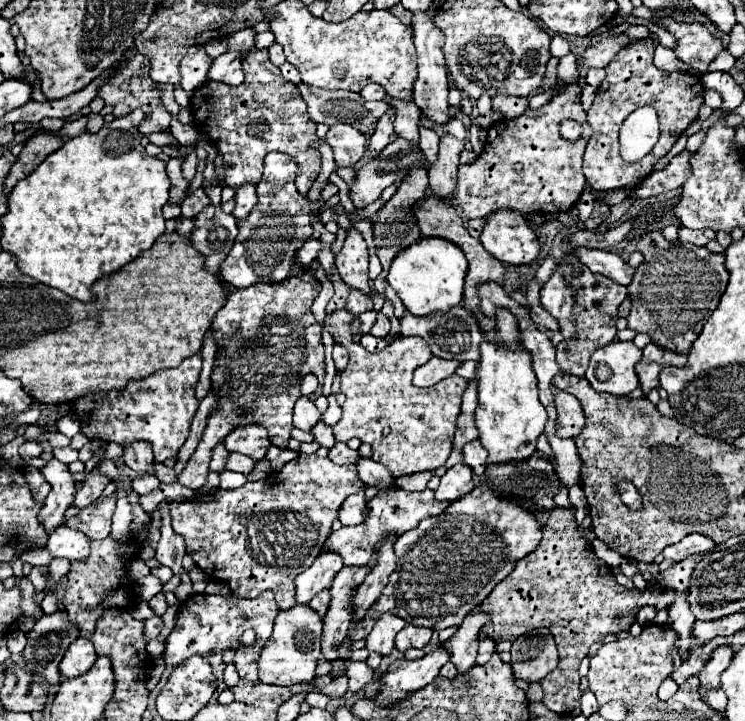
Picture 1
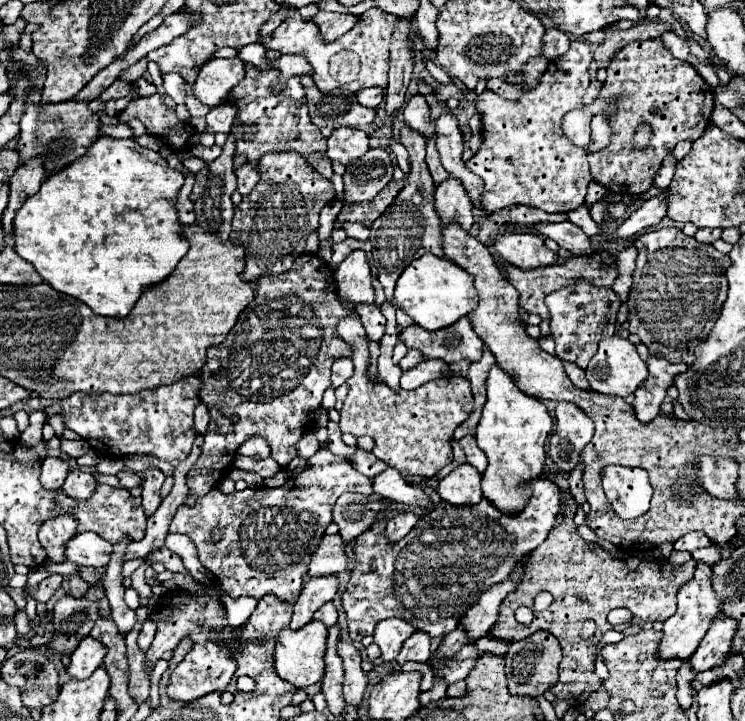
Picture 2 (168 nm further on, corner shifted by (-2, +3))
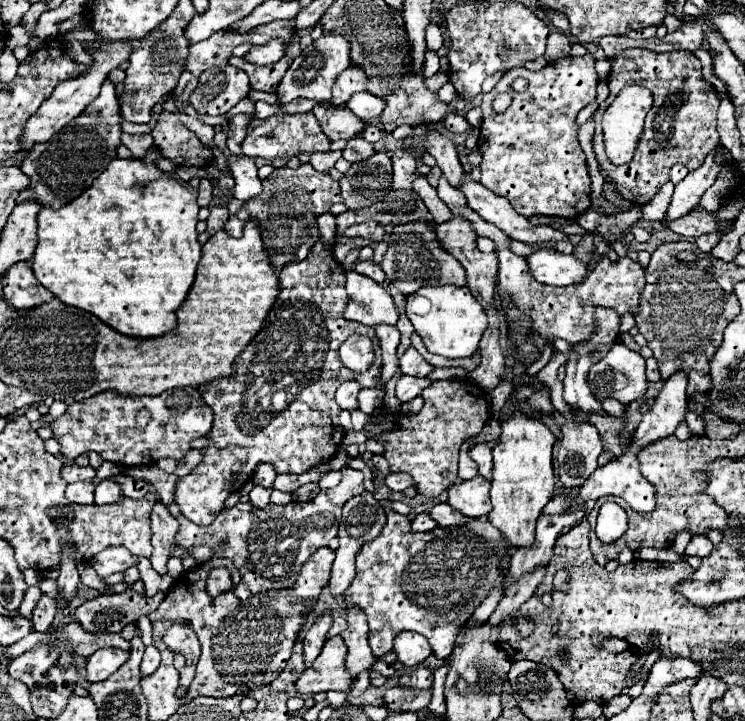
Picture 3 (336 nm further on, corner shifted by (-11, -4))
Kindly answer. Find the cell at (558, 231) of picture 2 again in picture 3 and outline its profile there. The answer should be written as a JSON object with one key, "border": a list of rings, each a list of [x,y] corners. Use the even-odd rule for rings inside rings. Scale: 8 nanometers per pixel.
{"border":[[[465,173],[465,179],[463,179],[463,183],[461,183],[461,187],[459,187],[461,191],[463,191],[463,195],[467,197],[467,203],[479,213],[479,217],[483,217],[487,223],[493,223],[495,227],[499,227],[501,231],[505,231],[511,239],[517,239],[517,241],[523,241],[523,243],[529,243],[529,245],[555,245],[555,243],[559,243],[559,241],[571,241],[569,239],[569,235],[565,235],[563,231],[559,231],[559,229],[553,229],[553,227],[549,227],[549,225],[533,225],[529,219],[523,219],[523,215],[519,215],[513,207],[511,207],[511,203],[507,201],[507,199],[503,199],[501,195],[495,195],[493,191],[489,191],[487,187],[483,187],[481,183],[477,183],[477,181],[473,181],[471,179],[471,173]]]}

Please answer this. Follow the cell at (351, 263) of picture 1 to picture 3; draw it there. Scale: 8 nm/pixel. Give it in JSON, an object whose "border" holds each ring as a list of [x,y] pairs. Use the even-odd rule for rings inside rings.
{"border":[[[355,271],[347,273],[347,295],[349,303],[345,309],[345,317],[351,321],[359,321],[363,325],[389,323],[395,325],[399,313],[391,295],[383,289],[383,285],[373,279],[359,275]]]}

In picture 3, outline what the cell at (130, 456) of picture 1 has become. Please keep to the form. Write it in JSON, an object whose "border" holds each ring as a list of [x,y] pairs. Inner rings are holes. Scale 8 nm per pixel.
{"border":[[[157,501],[151,511],[151,529],[153,529],[153,555],[151,565],[159,575],[167,573],[167,559],[171,557],[171,547],[175,545],[175,531],[179,523],[177,519],[167,511],[167,507]]]}

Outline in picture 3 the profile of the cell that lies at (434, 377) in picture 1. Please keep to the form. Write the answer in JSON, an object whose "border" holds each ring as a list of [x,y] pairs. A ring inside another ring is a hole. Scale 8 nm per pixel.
{"border":[[[403,375],[401,379],[399,379],[399,383],[397,383],[397,397],[399,397],[399,401],[401,403],[405,403],[405,401],[411,401],[413,397],[417,397],[425,387],[429,387],[433,381],[431,379],[427,379],[427,377],[411,377],[411,375]]]}

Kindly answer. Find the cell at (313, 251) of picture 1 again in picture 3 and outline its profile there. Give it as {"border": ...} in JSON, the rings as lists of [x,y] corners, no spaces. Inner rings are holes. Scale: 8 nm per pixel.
{"border":[[[331,213],[319,217],[319,227],[321,227],[321,241],[329,243],[335,239],[335,217],[331,217]]]}

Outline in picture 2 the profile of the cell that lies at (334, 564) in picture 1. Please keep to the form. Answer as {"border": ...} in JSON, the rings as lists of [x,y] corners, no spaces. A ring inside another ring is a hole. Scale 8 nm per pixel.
{"border":[[[322,576],[322,578],[310,578],[296,604],[294,604],[294,614],[292,614],[292,622],[290,628],[298,630],[302,628],[302,624],[308,624],[312,620],[312,614],[322,608],[322,604],[330,602],[338,592],[338,578],[336,576]]]}

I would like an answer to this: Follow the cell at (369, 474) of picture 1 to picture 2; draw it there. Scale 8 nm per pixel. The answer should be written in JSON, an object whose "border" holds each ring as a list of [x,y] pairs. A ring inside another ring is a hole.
{"border":[[[386,468],[382,474],[378,474],[374,478],[374,492],[380,494],[382,498],[390,498],[394,502],[400,502],[400,504],[412,504],[412,506],[430,506],[432,500],[430,496],[414,486],[414,484],[408,484],[398,470],[394,468]]]}

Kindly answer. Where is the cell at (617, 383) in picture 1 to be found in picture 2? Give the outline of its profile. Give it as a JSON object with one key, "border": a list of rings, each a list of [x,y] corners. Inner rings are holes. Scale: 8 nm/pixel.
{"border":[[[620,336],[602,338],[598,352],[592,356],[586,368],[586,378],[596,392],[612,394],[620,398],[626,398],[628,394],[632,394],[646,380],[646,376],[648,376],[648,368],[646,368],[646,362],[638,356],[636,346],[630,340],[620,338]]]}

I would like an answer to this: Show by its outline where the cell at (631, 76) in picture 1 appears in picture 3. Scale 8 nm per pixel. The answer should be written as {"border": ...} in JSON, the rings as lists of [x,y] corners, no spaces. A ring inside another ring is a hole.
{"border":[[[627,49],[611,59],[611,75],[608,77],[609,96],[599,107],[605,110],[615,99],[615,95],[625,85],[641,85],[653,93],[653,107],[647,113],[647,125],[637,143],[635,157],[629,165],[611,165],[606,156],[601,113],[593,115],[595,137],[593,149],[603,167],[605,175],[615,183],[619,195],[631,203],[645,205],[653,199],[663,183],[669,181],[669,169],[675,163],[683,163],[689,171],[695,171],[703,159],[715,151],[719,143],[717,133],[717,109],[719,95],[711,83],[701,75],[701,63],[691,51],[671,51],[653,53],[649,49]]]}

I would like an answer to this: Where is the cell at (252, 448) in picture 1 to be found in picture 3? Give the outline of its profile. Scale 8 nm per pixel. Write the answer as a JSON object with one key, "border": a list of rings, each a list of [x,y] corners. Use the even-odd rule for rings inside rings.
{"border":[[[259,463],[251,479],[253,479],[253,483],[255,483],[255,485],[271,487],[271,485],[273,485],[273,481],[275,481],[275,475],[277,475],[277,473],[275,473],[275,469],[273,469],[273,465],[271,465],[271,463]]]}

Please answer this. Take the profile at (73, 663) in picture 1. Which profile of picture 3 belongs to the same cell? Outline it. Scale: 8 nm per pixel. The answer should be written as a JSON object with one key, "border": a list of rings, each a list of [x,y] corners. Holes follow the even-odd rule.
{"border":[[[97,649],[89,659],[87,659],[87,681],[103,681],[111,673],[115,673],[125,661],[129,659],[129,651],[123,649]]]}

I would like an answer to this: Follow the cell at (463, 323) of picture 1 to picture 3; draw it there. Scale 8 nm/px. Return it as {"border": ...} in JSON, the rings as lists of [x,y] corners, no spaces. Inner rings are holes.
{"border":[[[409,347],[405,351],[405,355],[399,361],[399,367],[405,375],[415,375],[415,377],[427,377],[433,371],[433,365],[427,363],[415,347]]]}

